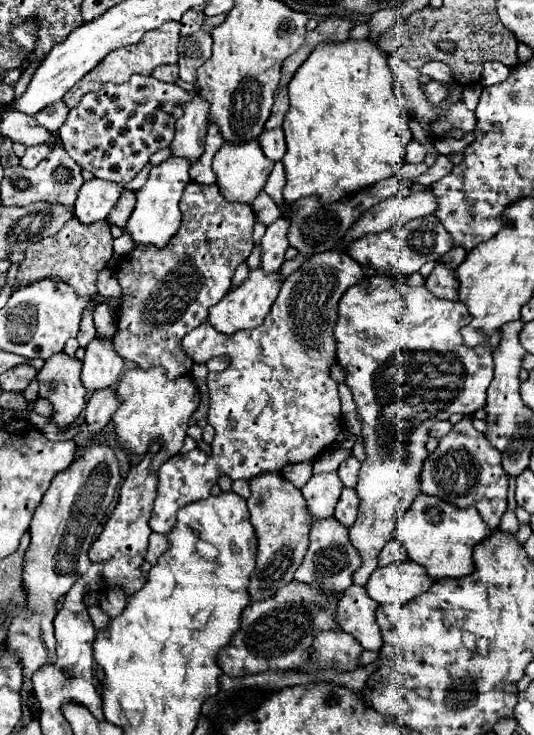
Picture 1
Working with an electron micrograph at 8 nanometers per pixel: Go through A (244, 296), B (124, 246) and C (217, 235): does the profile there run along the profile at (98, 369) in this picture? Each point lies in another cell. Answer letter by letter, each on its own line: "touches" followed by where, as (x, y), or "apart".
A: apart
B: apart
C: touches (116, 350)

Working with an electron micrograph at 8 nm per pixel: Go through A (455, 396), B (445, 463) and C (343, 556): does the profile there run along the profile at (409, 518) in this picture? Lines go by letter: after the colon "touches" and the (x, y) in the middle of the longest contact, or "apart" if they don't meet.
A: touches (404, 512)
B: touches (460, 507)
C: apart

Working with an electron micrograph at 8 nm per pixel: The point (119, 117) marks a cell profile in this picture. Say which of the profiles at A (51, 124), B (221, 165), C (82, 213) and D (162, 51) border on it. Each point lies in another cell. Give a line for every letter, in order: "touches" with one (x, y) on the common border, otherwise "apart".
A: touches (65, 120)
B: apart
C: touches (109, 180)
D: touches (123, 82)

